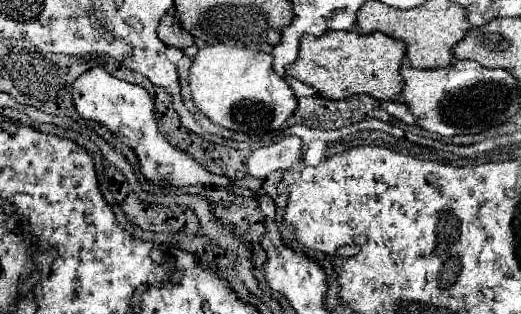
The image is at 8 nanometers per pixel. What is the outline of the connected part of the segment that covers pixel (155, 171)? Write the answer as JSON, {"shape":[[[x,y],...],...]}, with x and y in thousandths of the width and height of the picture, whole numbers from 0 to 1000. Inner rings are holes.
{"shape":[[[173,220],[142,258],[138,315],[154,373],[188,385],[196,404],[203,404],[215,430],[223,430],[238,462],[246,462],[261,487],[269,551],[299,596],[399,589],[407,564],[415,570],[415,557],[395,545],[380,513],[372,513],[353,481],[342,481],[315,443],[315,430],[303,417],[296,322],[276,277],[230,258],[211,232],[203,232],[200,220]]]}

